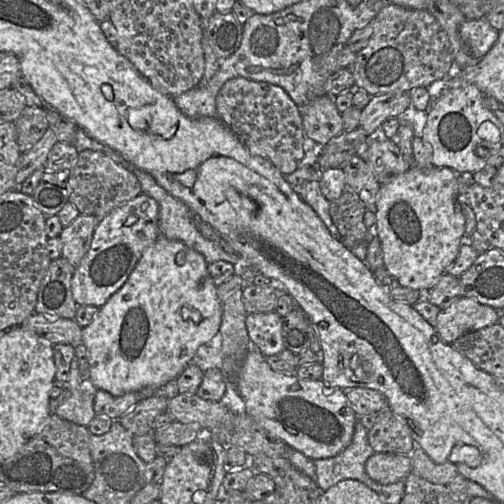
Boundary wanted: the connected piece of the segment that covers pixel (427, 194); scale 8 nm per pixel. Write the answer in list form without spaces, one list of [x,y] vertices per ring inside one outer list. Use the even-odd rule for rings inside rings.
[[[421,137],[412,143],[415,165],[391,181],[381,184],[376,201],[376,222],[373,231],[381,242],[384,266],[399,283],[407,288],[427,292],[456,259],[465,240],[465,217],[462,212],[462,196],[459,194],[458,175],[448,167],[436,167],[432,162],[432,146]]]

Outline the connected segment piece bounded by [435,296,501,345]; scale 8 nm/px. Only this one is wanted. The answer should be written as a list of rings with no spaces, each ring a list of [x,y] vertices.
[[[461,296],[440,310],[435,329],[443,341],[451,345],[467,332],[498,323],[500,314],[488,305]]]

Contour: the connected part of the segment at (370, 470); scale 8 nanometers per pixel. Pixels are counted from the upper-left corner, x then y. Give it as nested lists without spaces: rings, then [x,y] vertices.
[[[375,453],[366,462],[368,476],[382,485],[405,480],[412,470],[412,459],[409,455]]]

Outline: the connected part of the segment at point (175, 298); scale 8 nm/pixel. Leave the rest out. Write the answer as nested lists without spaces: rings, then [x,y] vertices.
[[[160,235],[147,247],[125,284],[99,308],[94,320],[82,328],[82,343],[90,355],[89,381],[113,396],[143,389],[158,390],[175,380],[191,364],[198,348],[219,332],[223,303],[217,295],[204,256],[181,241]]]

